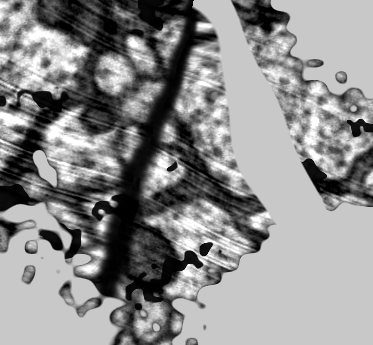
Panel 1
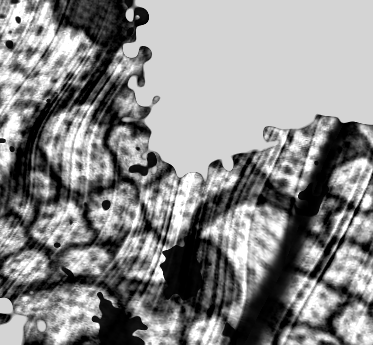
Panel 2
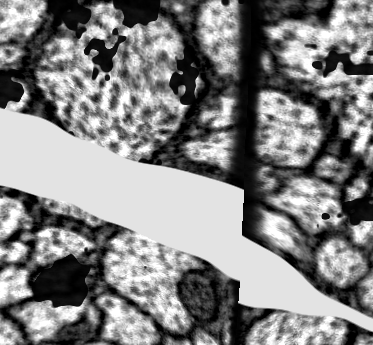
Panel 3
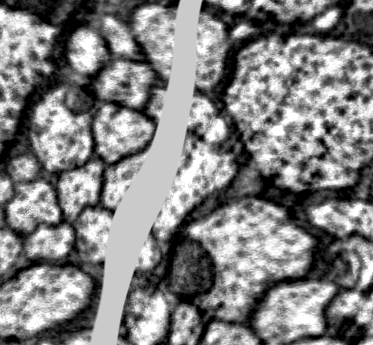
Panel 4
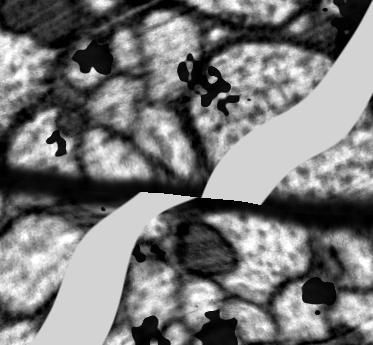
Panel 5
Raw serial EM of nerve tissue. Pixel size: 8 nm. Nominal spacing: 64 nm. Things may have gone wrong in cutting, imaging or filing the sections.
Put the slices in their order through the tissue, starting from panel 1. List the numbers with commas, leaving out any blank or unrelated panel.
1, 4, 5, 2, 3

